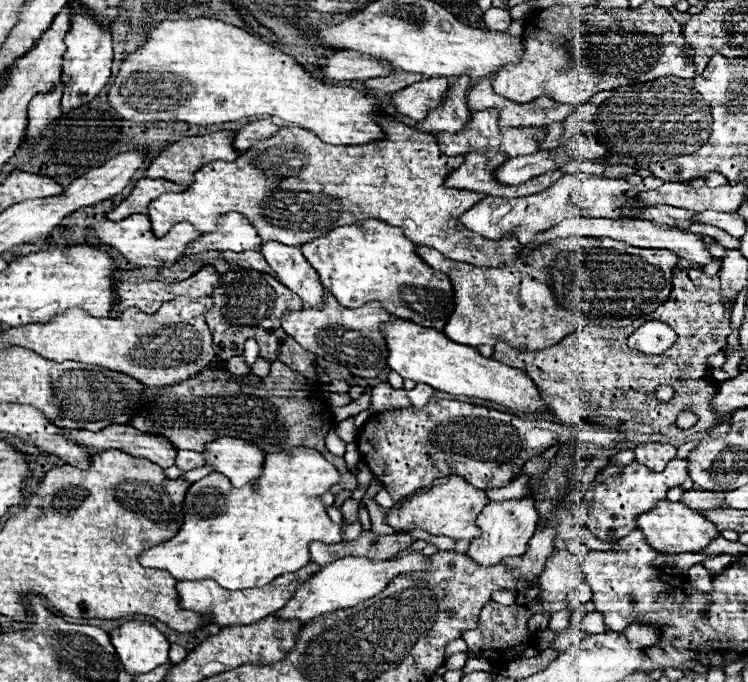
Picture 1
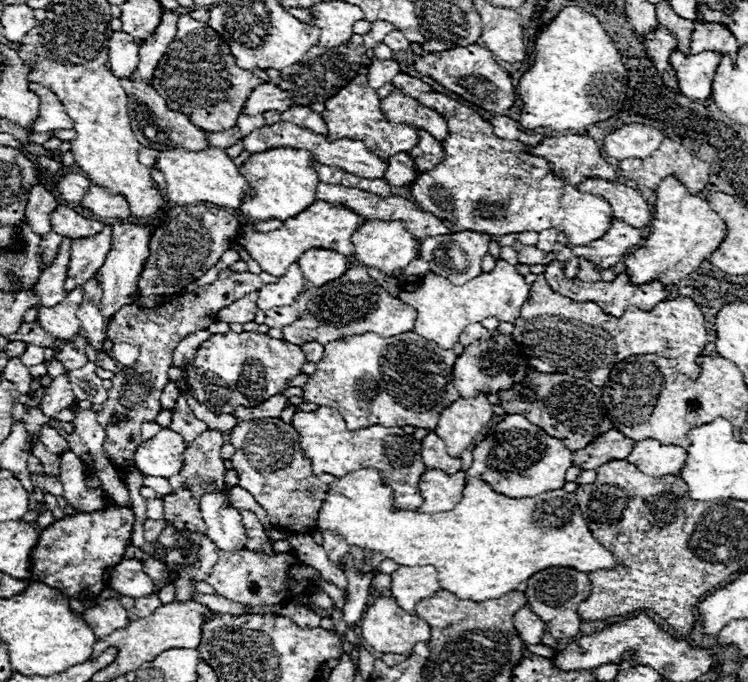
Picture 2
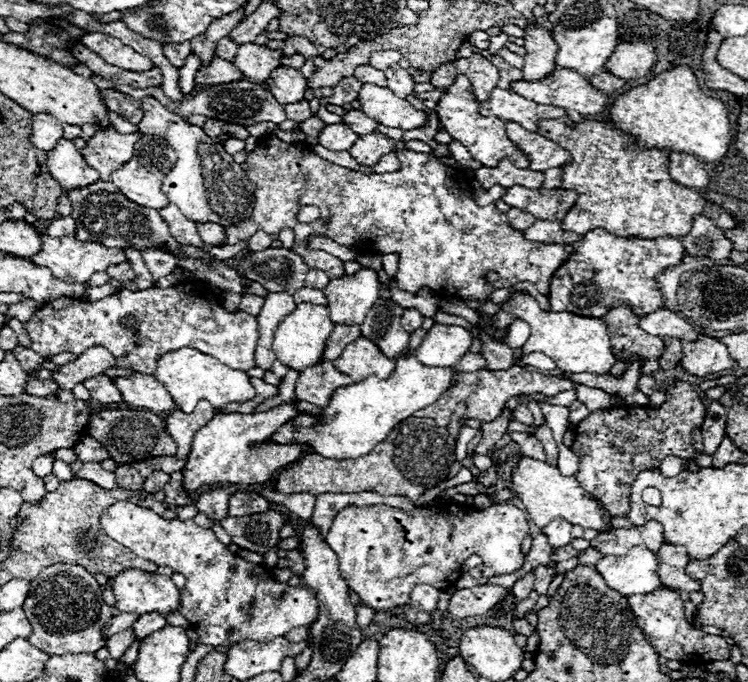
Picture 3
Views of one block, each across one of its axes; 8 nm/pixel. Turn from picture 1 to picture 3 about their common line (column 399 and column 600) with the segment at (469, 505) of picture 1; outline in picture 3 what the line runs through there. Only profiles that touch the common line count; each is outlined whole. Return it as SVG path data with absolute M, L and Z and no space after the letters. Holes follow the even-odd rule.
M522 456L512 468L512 492L522 500L538 528L544 528L554 518L566 518L570 524L578 524L582 528L594 528L600 532L610 530L610 514L594 498L590 498L586 490L582 490L574 476L562 476L556 466L546 462Z

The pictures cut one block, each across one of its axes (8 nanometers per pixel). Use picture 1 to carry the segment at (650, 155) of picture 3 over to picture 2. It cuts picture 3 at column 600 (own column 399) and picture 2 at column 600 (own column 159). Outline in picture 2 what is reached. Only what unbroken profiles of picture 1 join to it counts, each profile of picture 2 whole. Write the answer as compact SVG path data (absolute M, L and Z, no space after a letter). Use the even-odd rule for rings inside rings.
M430 92L418 98L418 102L444 116L450 138L442 142L444 160L420 174L410 190L414 202L440 218L446 228L492 236L558 228L574 246L586 246L608 230L612 208L604 198L584 194L562 182L562 178L554 178L548 162L526 154L518 142L494 136L492 124L480 114L440 92Z

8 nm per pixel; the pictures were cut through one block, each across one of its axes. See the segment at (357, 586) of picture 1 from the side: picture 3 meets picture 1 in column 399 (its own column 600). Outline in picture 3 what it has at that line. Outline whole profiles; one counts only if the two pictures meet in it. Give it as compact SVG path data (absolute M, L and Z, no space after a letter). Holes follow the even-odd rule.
M630 548L626 556L602 556L594 568L612 590L630 596L660 588L656 566L654 552L648 548Z

